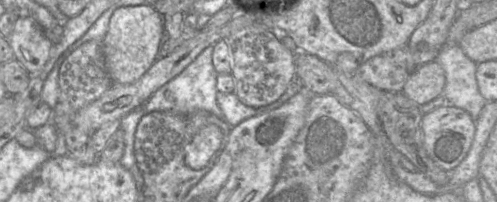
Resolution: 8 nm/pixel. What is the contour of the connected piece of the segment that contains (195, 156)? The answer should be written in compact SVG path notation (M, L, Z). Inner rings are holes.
M208 124L200 129L185 149L185 163L192 169L198 170L219 157L218 152L223 140L223 132L219 126Z

